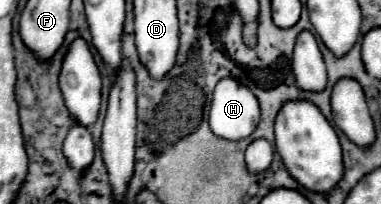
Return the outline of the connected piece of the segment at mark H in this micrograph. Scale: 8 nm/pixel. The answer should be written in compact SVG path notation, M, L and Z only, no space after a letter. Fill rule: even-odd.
M223 78L211 102L211 130L225 140L243 140L253 134L259 122L259 102L249 88L243 88L235 78Z

